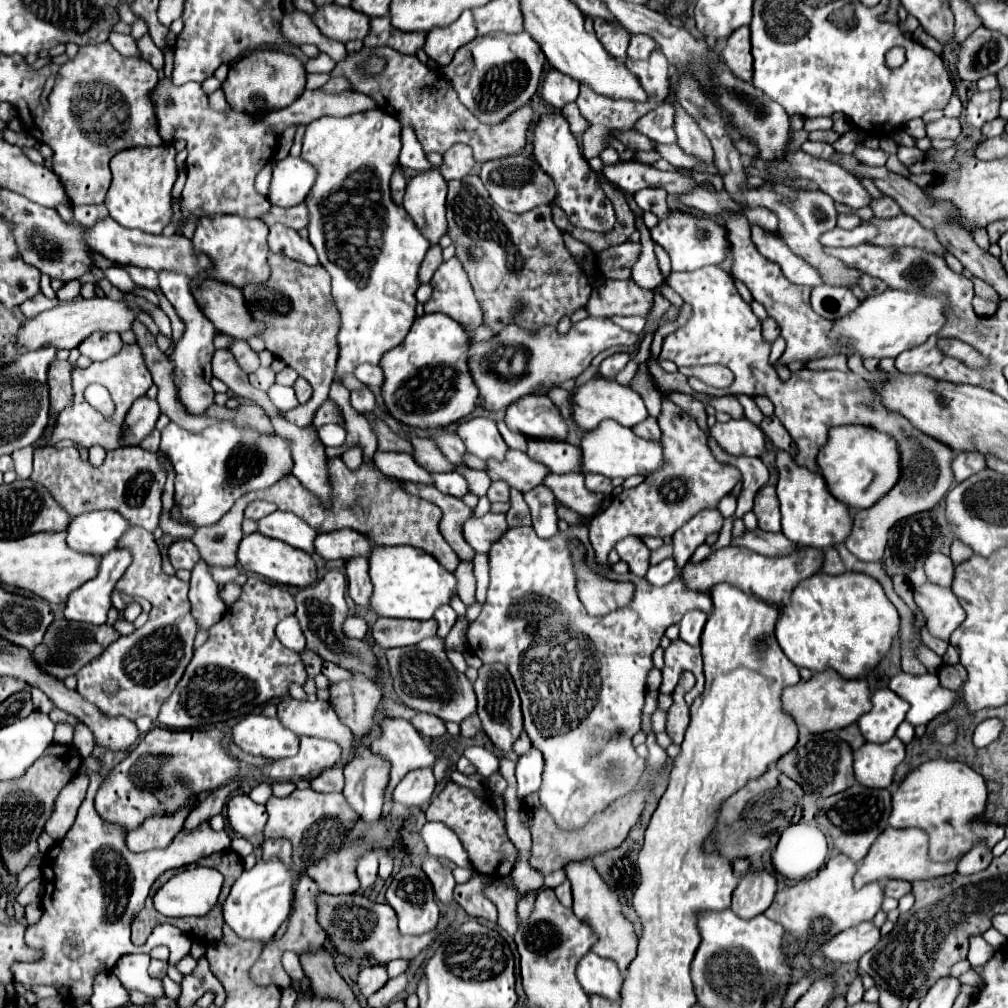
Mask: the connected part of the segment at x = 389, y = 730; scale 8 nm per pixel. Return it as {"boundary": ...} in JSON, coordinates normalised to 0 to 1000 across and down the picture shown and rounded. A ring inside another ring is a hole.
{"boundary":[[[379,713],[377,715],[377,731],[371,735],[369,745],[383,751],[389,757],[387,765],[387,779],[383,785],[383,797],[381,801],[387,801],[387,785],[393,781],[393,777],[409,763],[415,761],[429,761],[433,755],[433,749],[423,739],[423,735],[413,727],[407,715],[403,713]]]}

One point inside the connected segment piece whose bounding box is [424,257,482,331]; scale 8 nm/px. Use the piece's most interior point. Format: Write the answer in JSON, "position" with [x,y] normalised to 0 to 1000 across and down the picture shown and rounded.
{"position":[449,294]}

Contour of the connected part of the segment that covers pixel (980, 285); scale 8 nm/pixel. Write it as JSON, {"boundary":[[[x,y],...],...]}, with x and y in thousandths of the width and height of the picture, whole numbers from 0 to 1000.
{"boundary":[[[964,275],[964,281],[966,281],[966,289],[970,295],[976,295],[976,297],[984,297],[988,301],[992,301],[992,295],[988,293],[988,289],[978,281],[978,279],[972,279],[970,275]]]}

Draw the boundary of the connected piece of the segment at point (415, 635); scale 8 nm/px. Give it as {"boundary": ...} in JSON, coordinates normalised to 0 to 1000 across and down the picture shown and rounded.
{"boundary":[[[375,614],[369,620],[369,632],[379,644],[413,640],[423,632],[433,630],[433,614],[411,616],[411,614]]]}

